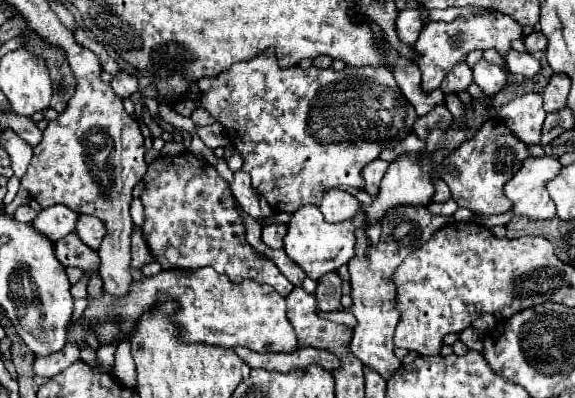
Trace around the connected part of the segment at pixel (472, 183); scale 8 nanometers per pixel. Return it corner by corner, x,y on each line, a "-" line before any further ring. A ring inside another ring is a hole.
488,119
472,139
448,155
438,169
438,177
446,181
452,199
460,207
468,207
474,215
500,215
512,209
512,201
504,195
504,185
514,177
526,157
530,157
526,143
498,119

